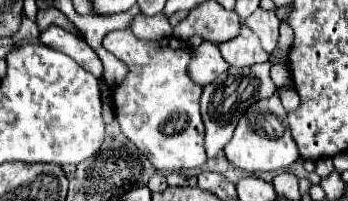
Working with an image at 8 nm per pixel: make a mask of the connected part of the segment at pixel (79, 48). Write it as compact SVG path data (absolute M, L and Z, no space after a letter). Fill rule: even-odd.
M49 25L41 35L39 35L41 43L55 49L55 51L61 51L69 57L73 57L85 71L93 73L95 77L101 77L103 73L103 67L101 67L101 61L99 57L95 55L95 51L81 39L77 37L75 33L69 33L65 31L63 27L59 25Z

